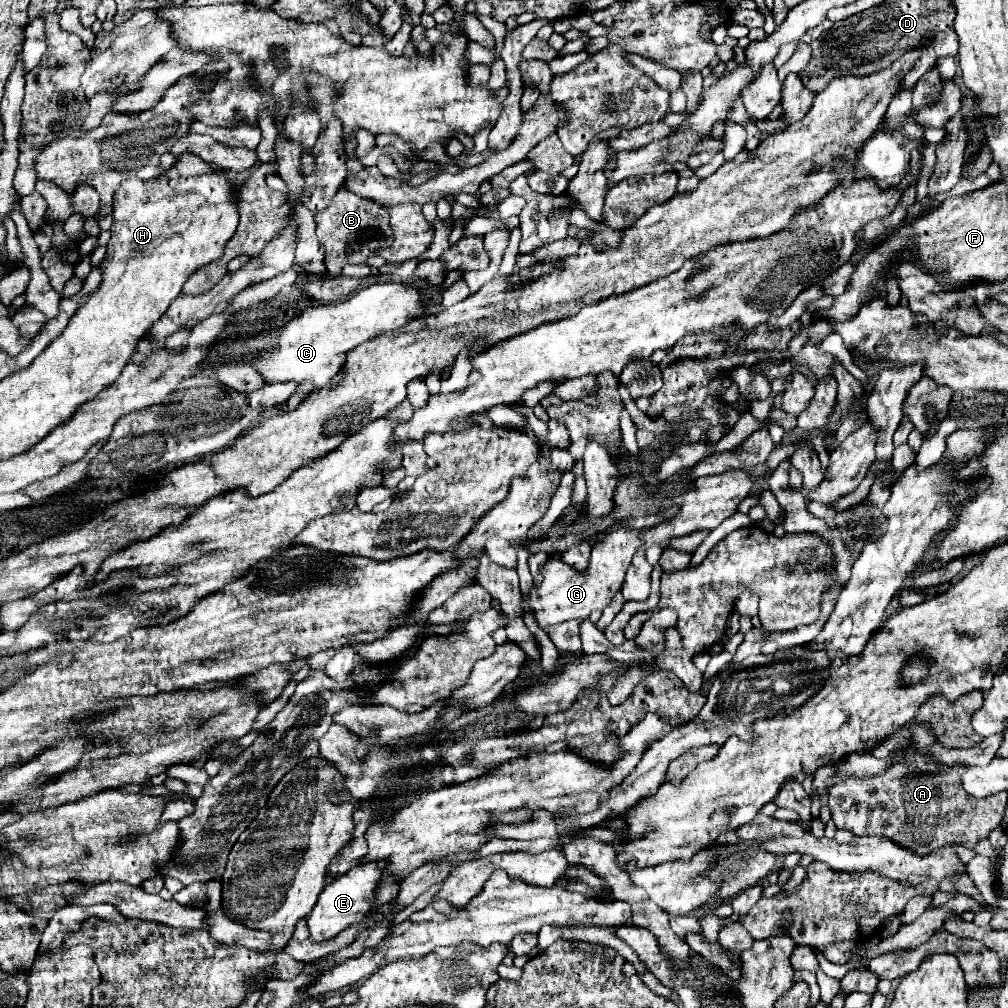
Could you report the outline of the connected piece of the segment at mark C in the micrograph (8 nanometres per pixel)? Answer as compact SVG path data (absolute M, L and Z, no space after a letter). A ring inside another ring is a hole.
M373 284L345 302L329 306L313 306L295 316L285 328L275 334L283 338L283 346L259 352L253 358L253 368L263 374L267 384L275 382L313 382L315 388L323 388L341 368L347 352L365 340L373 340L385 332L405 326L413 318L425 316L429 306L423 302L419 290L403 284Z

